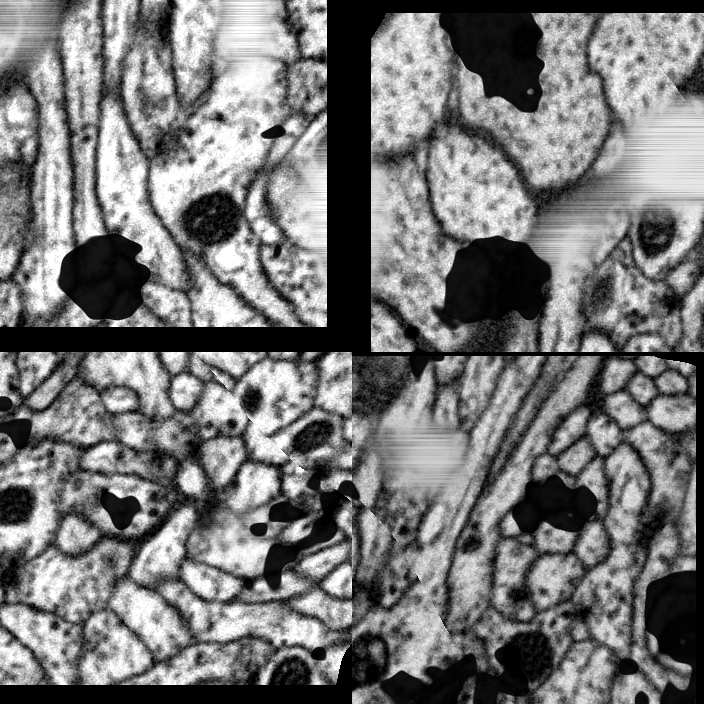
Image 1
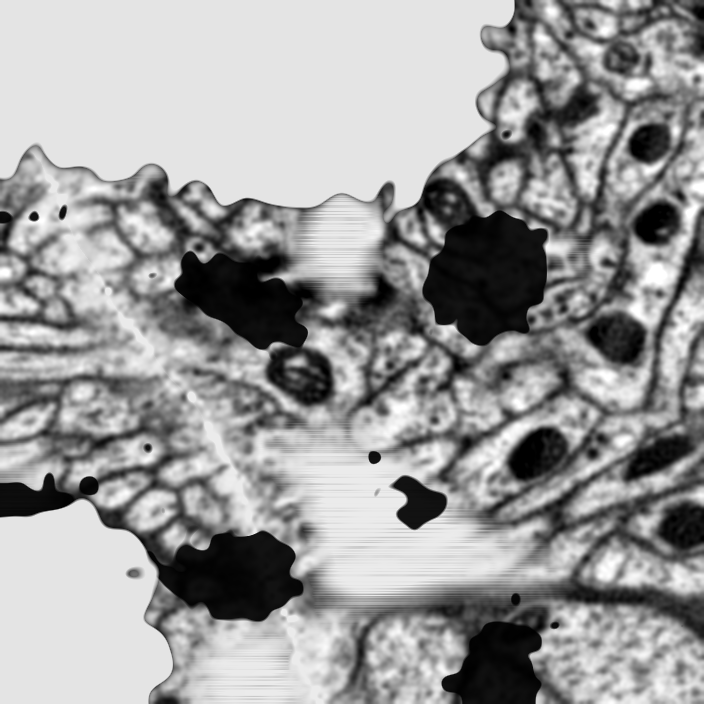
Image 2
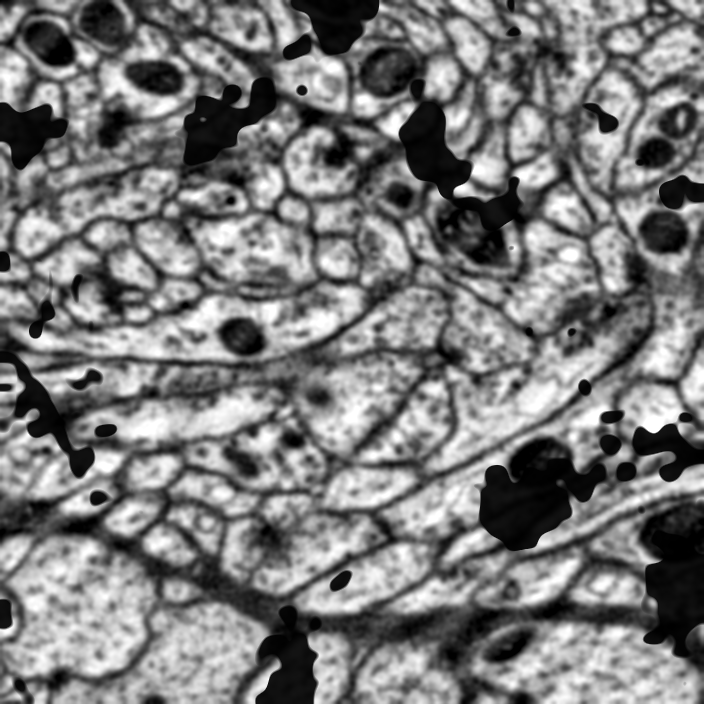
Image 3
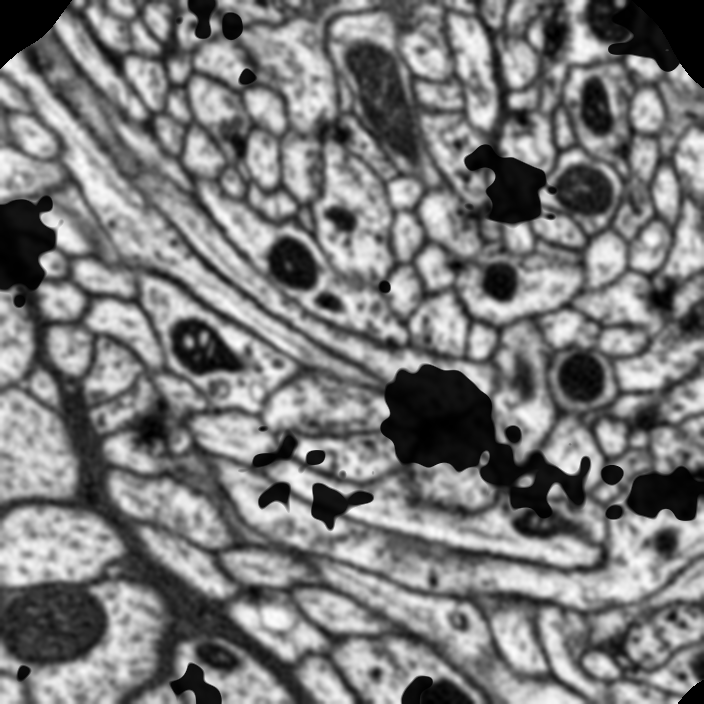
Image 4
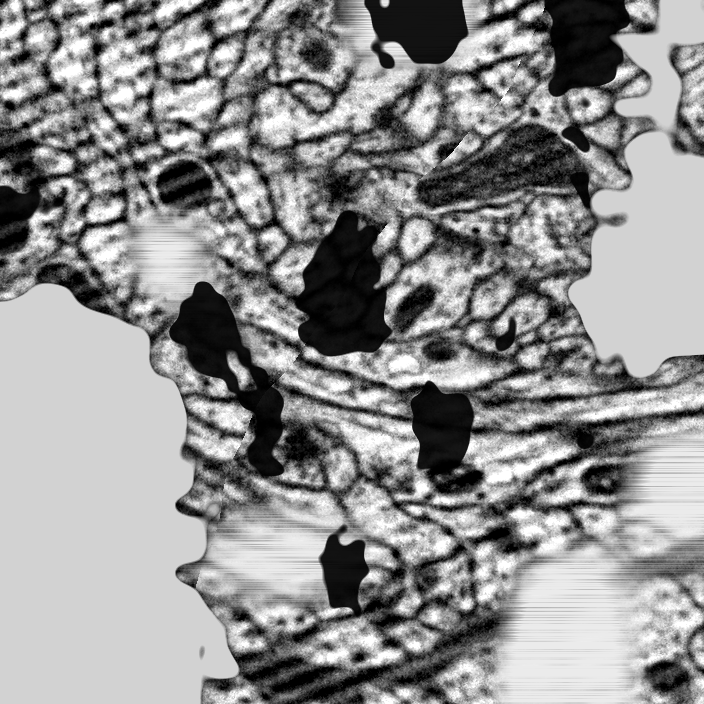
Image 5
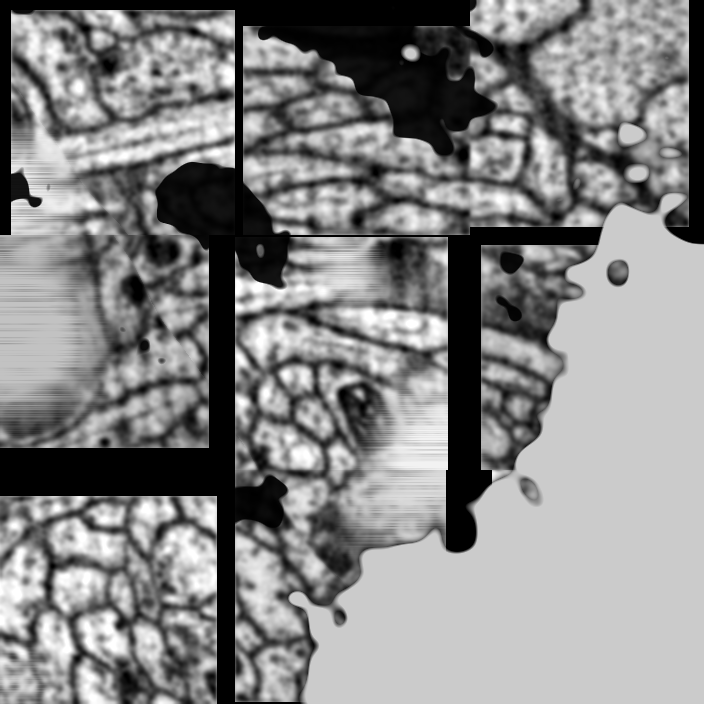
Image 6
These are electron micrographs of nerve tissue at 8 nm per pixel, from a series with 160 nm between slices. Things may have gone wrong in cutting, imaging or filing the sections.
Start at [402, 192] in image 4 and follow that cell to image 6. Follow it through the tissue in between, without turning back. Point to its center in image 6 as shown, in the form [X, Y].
[343, 464]

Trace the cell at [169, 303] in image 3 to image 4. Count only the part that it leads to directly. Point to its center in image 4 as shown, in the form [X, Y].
[279, 207]

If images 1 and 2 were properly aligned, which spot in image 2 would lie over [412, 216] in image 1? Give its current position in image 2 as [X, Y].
[371, 702]

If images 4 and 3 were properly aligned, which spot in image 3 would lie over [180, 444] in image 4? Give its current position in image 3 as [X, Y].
[301, 540]

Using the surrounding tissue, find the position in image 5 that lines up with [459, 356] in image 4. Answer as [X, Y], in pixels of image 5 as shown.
[286, 259]

